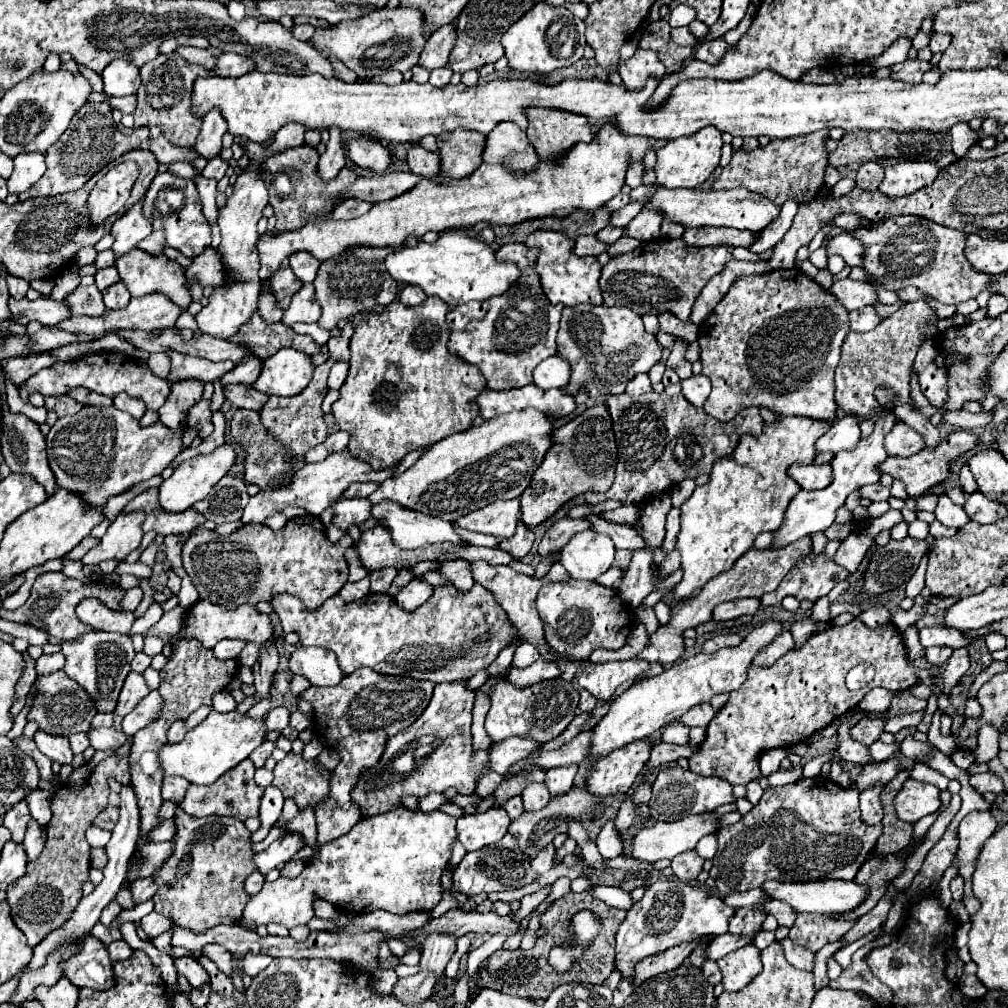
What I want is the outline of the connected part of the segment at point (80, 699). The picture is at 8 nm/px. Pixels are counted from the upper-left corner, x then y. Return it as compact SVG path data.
M55 671L51 675L37 677L35 685L39 687L39 695L33 699L33 707L27 715L29 721L37 721L39 729L52 735L69 737L73 733L87 732L91 727L91 719L97 713L95 701L89 699L89 693L73 679L69 679L63 671Z

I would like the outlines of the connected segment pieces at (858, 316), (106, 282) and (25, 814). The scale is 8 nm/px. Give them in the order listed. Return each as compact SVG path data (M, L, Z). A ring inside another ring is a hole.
M863 307L857 311L849 313L849 321L851 321L851 331L871 331L881 323L881 317L877 315L875 307Z
M107 267L107 269L99 269L97 275L95 275L95 285L99 291L115 285L119 281L119 273L117 273L117 267Z
M19 801L17 805L13 805L5 813L5 823L3 825L13 833L13 841L15 843L23 843L29 819L31 819L31 815L29 815L29 807L27 807L25 801Z

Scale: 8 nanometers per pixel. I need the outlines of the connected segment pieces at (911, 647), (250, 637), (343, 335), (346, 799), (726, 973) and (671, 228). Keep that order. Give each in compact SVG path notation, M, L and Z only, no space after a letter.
M909 627L909 629L903 633L903 639L905 639L905 645L907 645L909 659L917 659L917 657L919 657L919 637L917 637L917 627Z
M199 599L185 611L185 619L181 625L181 631L169 639L169 645L181 639L197 639L203 643L203 647L213 649L223 639L241 639L247 643L265 643L273 635L273 627L267 615L261 615L255 611L253 605L239 605L237 609L225 609L221 605L213 605L211 601Z
M349 315L347 319L347 325L337 333L333 335L329 341L327 341L327 347L329 347L329 355L331 359L335 361L349 361L349 339L353 335L353 317L355 315Z
M363 667L345 675L335 687L309 687L301 697L313 703L313 729L319 739L339 753L339 765L329 779L329 797L317 803L317 841L327 843L345 835L359 819L361 807L351 801L351 791L361 773L379 763L389 737L409 727L429 705L433 695L431 681L413 681L409 677L383 677L381 673Z
M745 945L719 959L717 965L723 971L723 987L727 991L739 991L761 973L761 951L755 945Z
M663 221L663 227L661 227L661 235L667 237L667 239L679 239L681 235L685 233L685 227L681 223L673 223L673 221Z

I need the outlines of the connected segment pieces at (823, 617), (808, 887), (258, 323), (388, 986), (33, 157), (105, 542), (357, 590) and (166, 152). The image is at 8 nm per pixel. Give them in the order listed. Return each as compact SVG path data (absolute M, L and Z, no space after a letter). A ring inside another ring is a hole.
M827 596L821 597L819 601L813 603L813 609L811 609L811 615L819 621L827 621L829 619L830 601Z
M825 879L825 881L811 881L811 883L777 883L767 881L763 885L765 893L769 893L773 899L781 899L789 903L797 913L849 913L857 909L867 893L869 887L855 883L855 881L841 881L841 879Z
M255 311L253 317L241 325L233 337L229 337L229 341L243 345L251 355L257 355L259 359L267 359L283 347L293 347L305 355L315 355L321 351L321 345L317 345L309 335L297 335L289 325L281 321L269 325L259 315L259 311Z
M378 970L374 973L373 991L380 995L389 994L397 980L398 976L394 970Z
M21 153L15 157L13 175L7 179L9 193L23 193L39 181L45 173L45 155L43 153Z
M121 511L117 519L109 525L101 543L95 549L91 549L81 561L85 565L99 565L101 561L107 559L123 561L133 549L141 545L143 521L145 521L143 511L131 511L131 513Z
M367 575L365 579L357 581L357 583L347 583L347 585L343 585L343 589L341 589L339 595L341 595L343 601L347 601L347 603L357 601L357 599L369 595L369 575Z
M161 135L151 141L149 149L151 149L151 153L157 157L157 161L163 163L163 165L175 163L175 161L189 161L189 159L195 159L195 157L197 157L197 153L193 153L191 147L189 147L189 149L175 147L175 145L171 145L171 143L169 143L165 137L161 137Z

